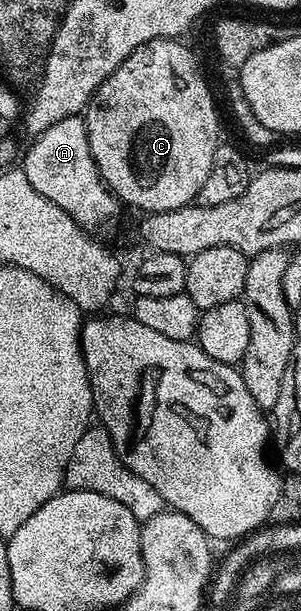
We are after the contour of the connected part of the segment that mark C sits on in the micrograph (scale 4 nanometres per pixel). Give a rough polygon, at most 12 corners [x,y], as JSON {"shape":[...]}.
{"shape":[[173,37],[138,45],[83,116],[104,184],[140,213],[195,200],[222,143]]}

